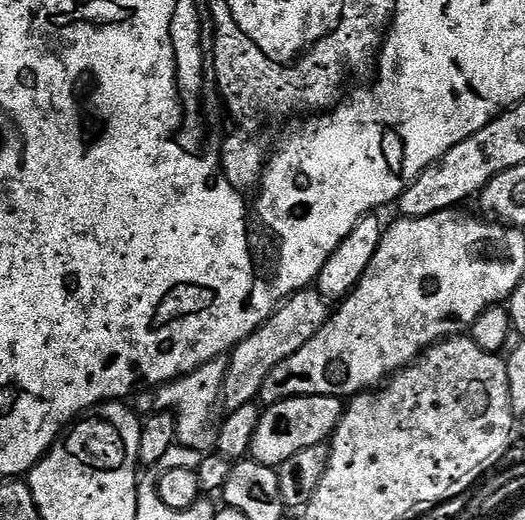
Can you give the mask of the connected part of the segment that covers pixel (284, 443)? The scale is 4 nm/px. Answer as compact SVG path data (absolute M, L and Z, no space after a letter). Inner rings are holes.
M292 397L268 406L262 412L259 427L253 436L252 460L258 461L261 465L280 467L287 459L291 459L291 455L303 451L303 447L315 447L328 442L337 429L337 424L341 421L342 412L343 401L340 397Z

